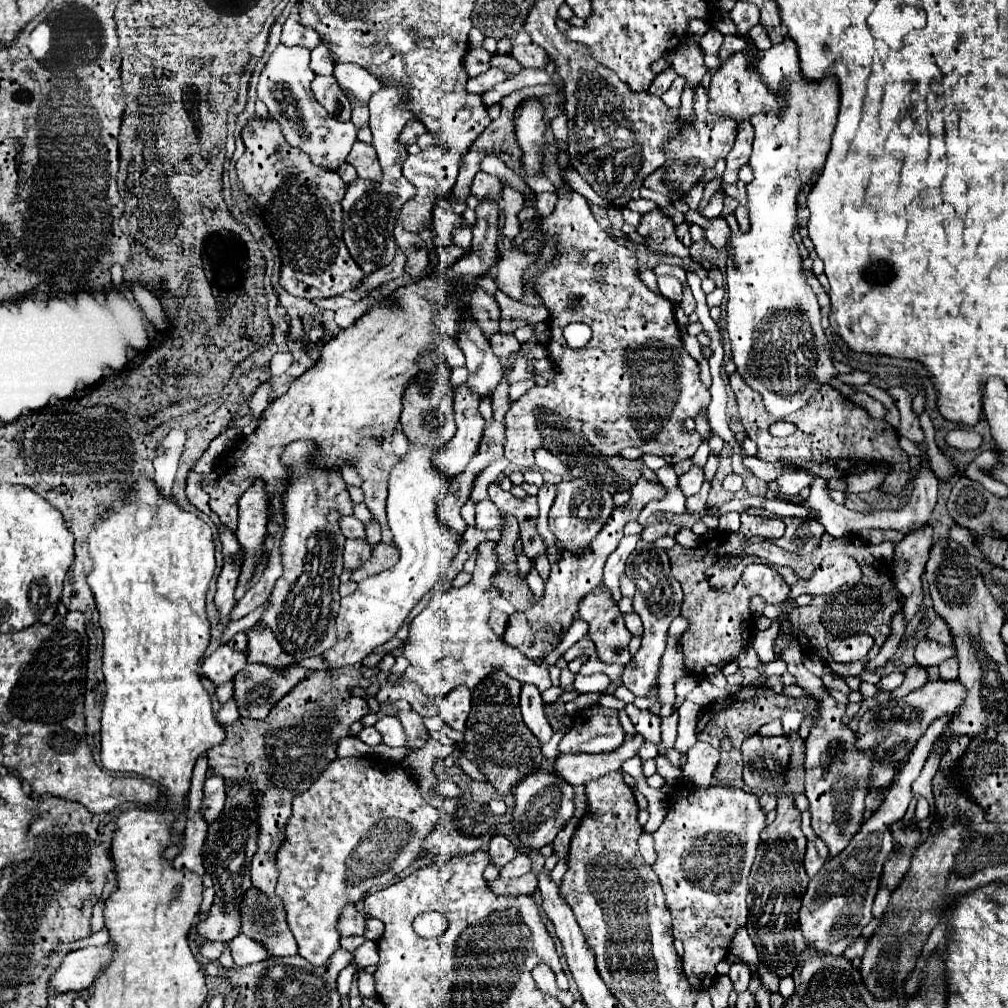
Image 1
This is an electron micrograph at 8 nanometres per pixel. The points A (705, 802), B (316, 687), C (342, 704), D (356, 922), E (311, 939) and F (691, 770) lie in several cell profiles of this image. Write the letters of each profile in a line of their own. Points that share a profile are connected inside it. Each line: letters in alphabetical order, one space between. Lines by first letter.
A
B C
D
E
F

